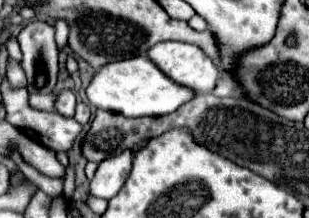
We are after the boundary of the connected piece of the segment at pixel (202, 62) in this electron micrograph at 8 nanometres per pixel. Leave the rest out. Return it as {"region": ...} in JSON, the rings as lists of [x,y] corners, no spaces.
{"region":[[[164,41],[148,49],[146,55],[166,77],[194,93],[210,93],[218,81],[214,63],[192,43]]]}

